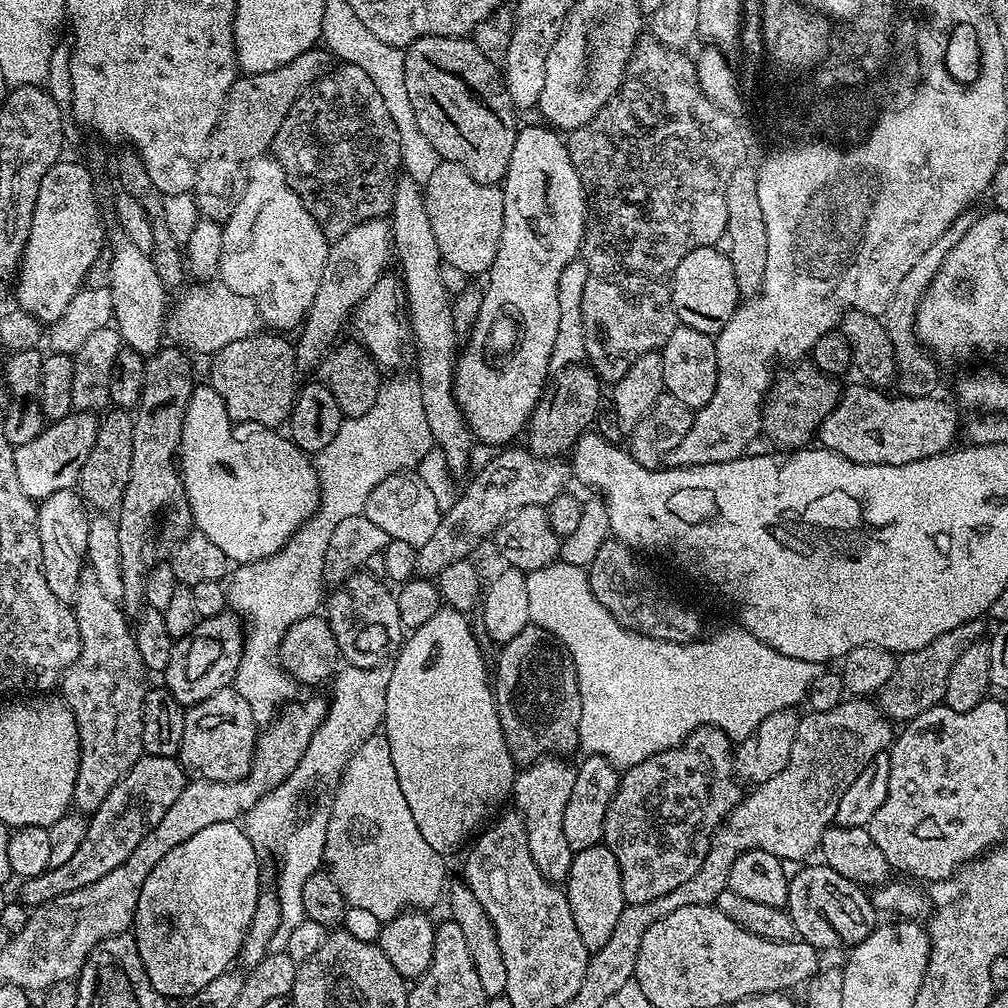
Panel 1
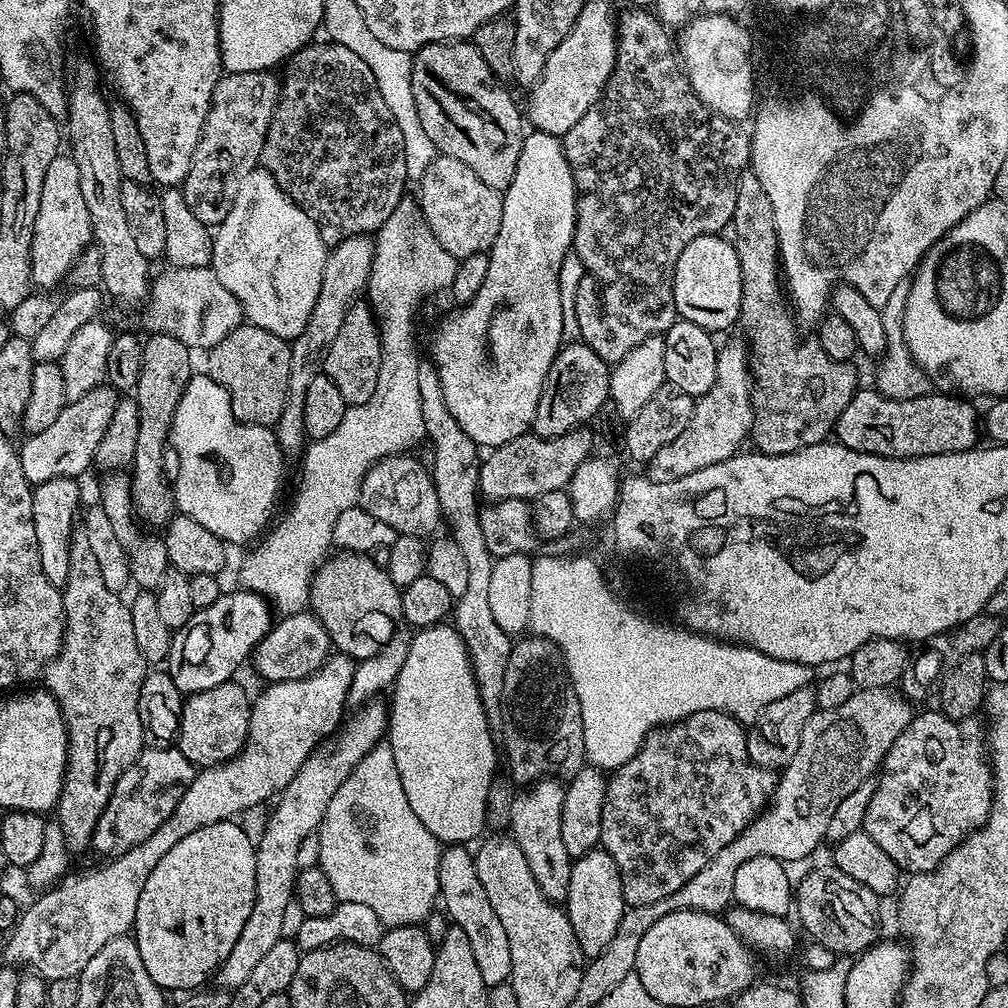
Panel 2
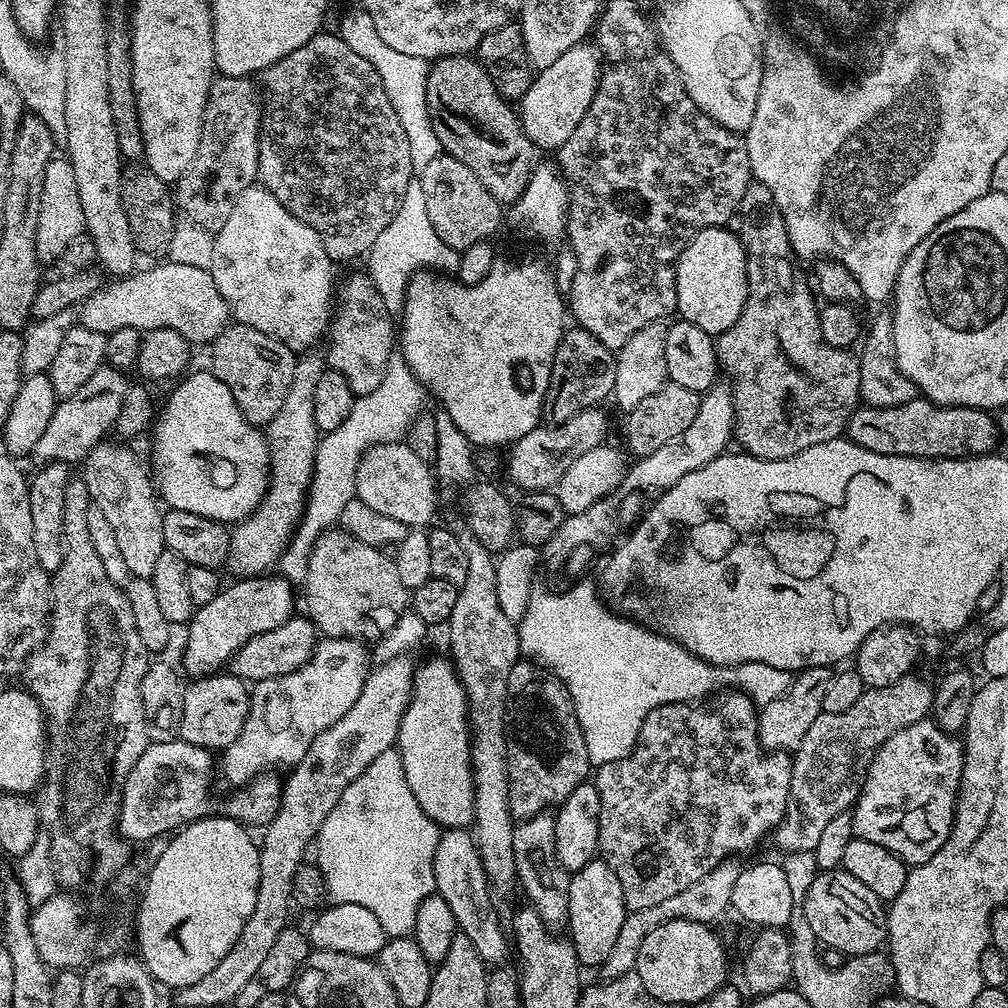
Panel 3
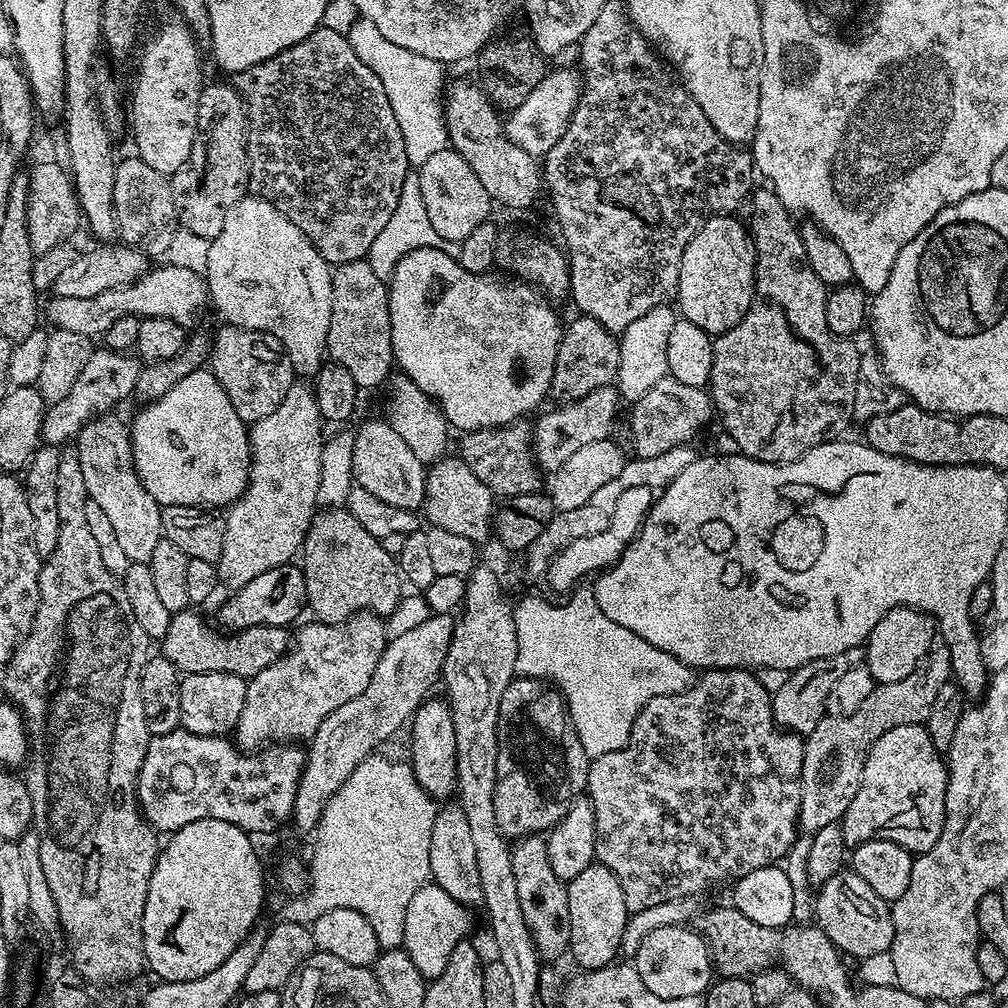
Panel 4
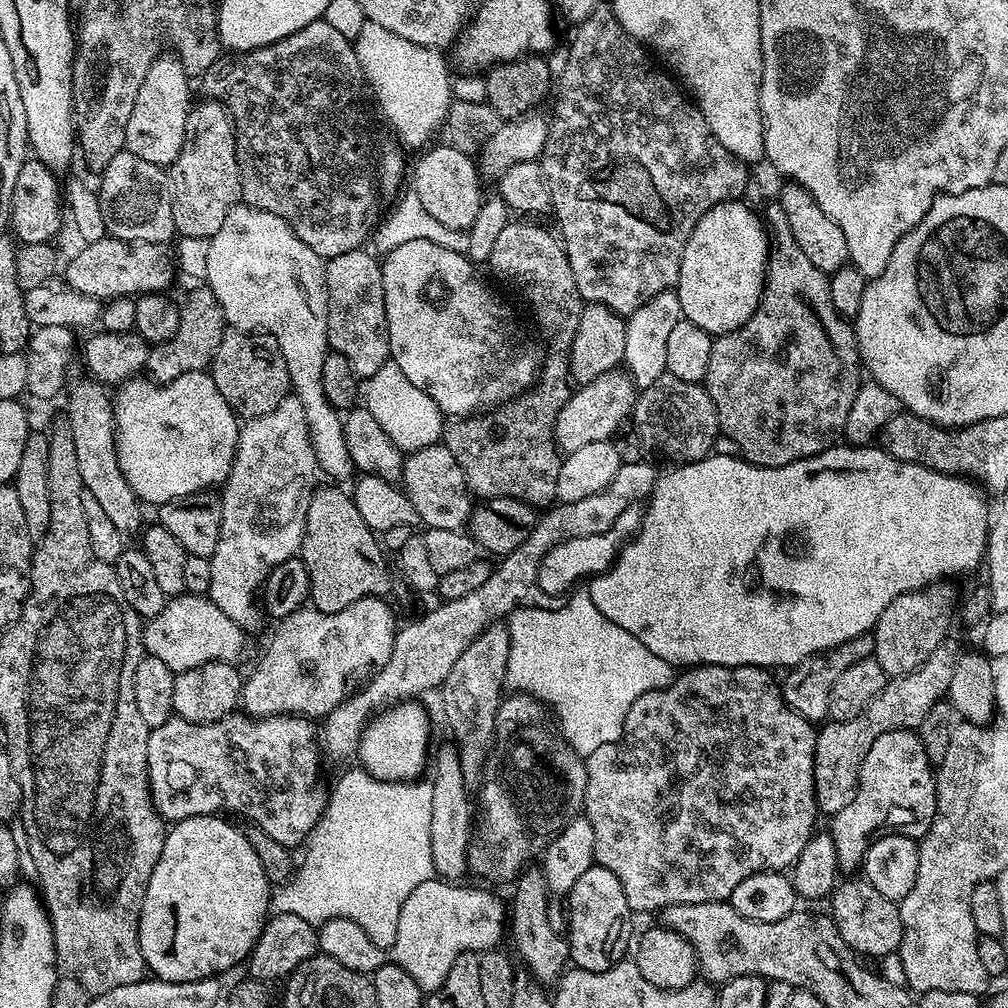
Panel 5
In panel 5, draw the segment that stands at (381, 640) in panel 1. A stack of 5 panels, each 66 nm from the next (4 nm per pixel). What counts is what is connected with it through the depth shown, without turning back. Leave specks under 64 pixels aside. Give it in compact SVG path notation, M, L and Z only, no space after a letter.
M317 487L315 491L313 491L312 497L310 498L310 506L306 506L306 530L304 531L304 537L300 543L300 550L298 553L300 561L304 563L306 570L310 574L310 590L308 591L308 594L311 607L318 609L319 612L337 612L338 610L346 610L346 606L358 602L358 598L366 598L367 596L378 596L384 598L389 595L387 592L392 588L392 576L388 573L388 564L390 568L390 560L378 539L377 533L373 532L370 526L366 526L366 522L362 522L362 514L358 514L358 506L352 500L351 495L349 495L345 489L344 492L340 489L343 487L332 487L336 488Z

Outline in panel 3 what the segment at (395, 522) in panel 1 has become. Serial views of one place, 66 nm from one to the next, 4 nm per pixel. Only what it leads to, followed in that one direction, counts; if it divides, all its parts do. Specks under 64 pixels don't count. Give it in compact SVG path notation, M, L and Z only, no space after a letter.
M406 442L376 444L367 448L358 462L355 499L366 502L366 506L378 510L378 514L387 514L390 518L397 519L409 530L420 530L433 523L431 520L436 512L436 488L438 489L438 481L429 461L418 458L418 454L414 454Z

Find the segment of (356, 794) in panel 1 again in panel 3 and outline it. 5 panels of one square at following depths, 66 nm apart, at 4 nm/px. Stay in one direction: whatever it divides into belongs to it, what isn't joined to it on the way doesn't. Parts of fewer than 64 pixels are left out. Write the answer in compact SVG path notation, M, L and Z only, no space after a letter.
M395 747L378 754L338 798L338 806L330 810L326 822L322 822L320 835L314 841L314 860L322 870L322 878L329 901L366 906L378 918L379 925L388 938L412 936L416 931L418 906L436 891L434 882L434 850L438 850L441 827L435 824L418 806L418 800L406 786L406 774L402 770L402 758Z

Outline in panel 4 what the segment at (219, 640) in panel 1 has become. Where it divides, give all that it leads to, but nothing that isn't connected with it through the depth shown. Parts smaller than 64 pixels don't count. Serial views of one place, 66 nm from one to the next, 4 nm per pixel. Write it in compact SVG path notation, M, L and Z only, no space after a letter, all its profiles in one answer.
M296 562L274 566L266 570L266 574L258 574L258 578L246 582L246 586L235 589L229 596L232 597L220 608L220 620L225 624L225 629L239 630L254 626L288 628L295 625L301 619L299 616L306 612L308 599L303 567Z

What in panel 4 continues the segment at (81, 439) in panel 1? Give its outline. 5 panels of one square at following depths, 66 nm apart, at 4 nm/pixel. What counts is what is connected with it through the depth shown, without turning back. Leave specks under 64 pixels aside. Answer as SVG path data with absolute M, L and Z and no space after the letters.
M97 347L90 354L86 366L82 366L82 374L78 374L78 382L70 386L70 394L57 404L47 405L40 431L41 441L48 446L64 446L64 443L75 441L79 432L90 420L113 411L115 404L131 397L138 382L142 364L135 355L128 352L114 352L111 348Z

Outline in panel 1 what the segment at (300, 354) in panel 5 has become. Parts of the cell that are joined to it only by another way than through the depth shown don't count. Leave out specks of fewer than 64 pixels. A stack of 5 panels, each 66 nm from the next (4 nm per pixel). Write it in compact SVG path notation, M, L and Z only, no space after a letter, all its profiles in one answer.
M265 154L248 164L248 179L244 182L242 198L238 198L238 206L234 206L227 220L223 221L219 283L234 290L234 294L242 294L242 298L250 298L255 302L261 321L274 327L271 329L295 329L307 316L314 302L314 294L318 294L329 243L318 222L314 222L310 210L302 206L302 198L298 198L298 194L294 194L286 182L282 166L278 166L271 155Z

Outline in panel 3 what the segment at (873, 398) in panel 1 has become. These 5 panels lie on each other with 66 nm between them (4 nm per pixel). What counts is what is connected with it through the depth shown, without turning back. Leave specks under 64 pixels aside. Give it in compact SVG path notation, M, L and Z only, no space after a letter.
M923 398L911 400L902 406L857 407L848 420L846 436L858 446L866 450L874 450L874 454L913 456L927 460L960 460L963 456L987 456L997 451L996 443L1001 443L1002 440L997 417L991 411L966 406L942 406Z

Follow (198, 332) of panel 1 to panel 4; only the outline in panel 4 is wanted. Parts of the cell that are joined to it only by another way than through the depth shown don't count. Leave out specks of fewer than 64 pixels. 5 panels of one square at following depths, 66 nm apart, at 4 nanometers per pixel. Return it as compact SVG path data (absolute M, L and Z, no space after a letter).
M165 263L164 268L153 267L136 281L120 288L102 291L92 298L66 298L53 295L48 304L48 320L53 329L70 330L70 334L82 334L93 338L103 337L113 322L123 316L170 318L181 328L188 330L200 316L200 311L210 304L205 277L183 266Z

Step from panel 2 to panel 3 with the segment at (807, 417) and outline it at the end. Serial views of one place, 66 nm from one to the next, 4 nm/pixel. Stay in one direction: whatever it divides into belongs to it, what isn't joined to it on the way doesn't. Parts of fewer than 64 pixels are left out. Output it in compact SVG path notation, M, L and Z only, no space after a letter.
M753 182L750 186L746 186L746 194L742 194L742 202L740 203L739 220L738 235L746 254L746 282L748 283L746 306L742 306L742 314L738 314L738 322L734 322L734 326L730 326L730 330L721 332L719 336L715 337L716 359L723 375L725 372L729 376L727 379L730 381L732 389L732 401L734 402L734 414L736 415L735 443L739 444L747 455L757 456L763 460L785 460L794 454L802 454L802 450L810 450L810 446L818 446L818 442L838 440L845 435L848 420L861 403L860 361L855 351L846 348L835 348L826 342L826 338L822 338L820 308L818 307L817 297L814 295L813 285L810 283L809 277L807 280L800 273L799 266L801 267L801 265L790 246L790 234L786 230L786 222L774 202L774 194L770 194L770 190L766 190L764 184Z

